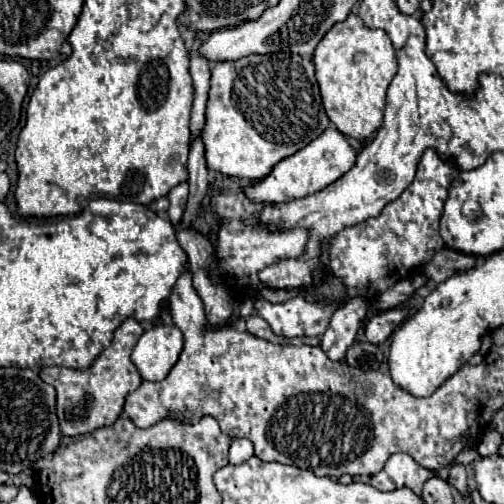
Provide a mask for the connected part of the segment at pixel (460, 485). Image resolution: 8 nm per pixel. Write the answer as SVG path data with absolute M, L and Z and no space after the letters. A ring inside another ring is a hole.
M453 466L451 472L449 472L447 482L451 486L455 486L461 496L465 496L467 494L467 470L465 470L465 466Z

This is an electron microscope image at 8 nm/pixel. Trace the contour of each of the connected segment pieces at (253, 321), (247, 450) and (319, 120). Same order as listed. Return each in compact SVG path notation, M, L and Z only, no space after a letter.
M257 314L247 318L247 332L257 336L257 338L265 338L265 340L269 340L273 344L283 344L285 342L283 338L273 338L273 332L271 332L269 324L261 316L257 316Z
M239 438L231 442L229 448L229 464L243 464L253 456L253 444L247 438Z
M275 52L275 54L251 54L239 60L229 60L229 62L219 62L211 68L211 90L209 90L209 100L207 100L207 112L205 112L205 128L203 128L203 142L205 142L205 158L207 158L207 166L215 172L221 172L225 176L231 178L243 178L251 184L263 180L265 176L269 176L269 172L275 168L275 164L279 164L281 160L285 160L287 156L295 154L297 150L305 148L315 136L319 136L325 128L329 126L329 118L323 110L323 102L321 102L321 94L319 94L319 84L315 78L315 66L309 58L303 58L299 54L291 54L291 52Z

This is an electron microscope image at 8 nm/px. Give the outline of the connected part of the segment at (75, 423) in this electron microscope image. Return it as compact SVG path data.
M127 318L113 336L113 342L109 348L105 348L97 360L87 370L63 370L63 368L43 368L39 372L41 380L45 384L51 384L57 390L57 416L61 434L65 436L77 436L77 434L89 434L95 428L113 424L121 410L125 396L139 388L141 374L137 366L131 360L131 352L143 334L143 324L135 318Z

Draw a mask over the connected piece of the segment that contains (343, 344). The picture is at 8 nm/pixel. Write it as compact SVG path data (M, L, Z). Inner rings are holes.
M355 296L331 316L331 324L321 336L321 348L331 360L345 358L349 344L355 340L355 334L367 316L367 308L369 302L361 296Z

